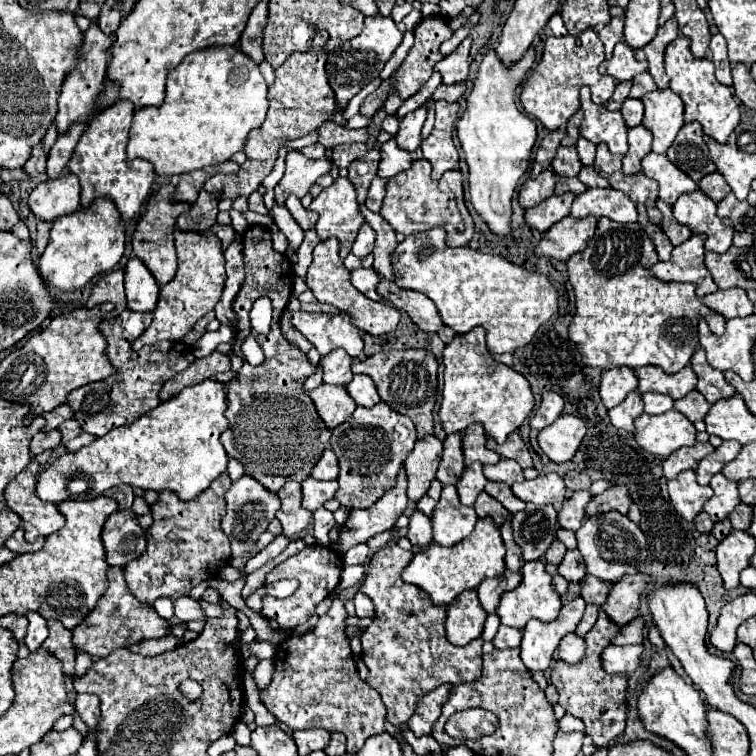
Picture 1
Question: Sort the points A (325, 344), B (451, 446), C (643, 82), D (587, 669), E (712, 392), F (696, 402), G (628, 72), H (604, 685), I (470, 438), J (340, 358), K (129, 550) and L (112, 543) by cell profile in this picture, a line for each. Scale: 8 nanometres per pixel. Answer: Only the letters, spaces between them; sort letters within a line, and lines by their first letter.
A
B
C
D H
E
F
G
I
J
K L

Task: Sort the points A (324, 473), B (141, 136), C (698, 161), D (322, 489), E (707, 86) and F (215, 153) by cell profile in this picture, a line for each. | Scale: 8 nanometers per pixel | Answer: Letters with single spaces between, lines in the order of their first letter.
A
B F
C
D
E

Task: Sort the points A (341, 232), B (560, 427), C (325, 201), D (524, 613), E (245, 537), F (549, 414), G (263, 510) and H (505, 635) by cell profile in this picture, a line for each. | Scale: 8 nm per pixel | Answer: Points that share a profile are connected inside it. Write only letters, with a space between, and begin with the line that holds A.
A C
B
D
E G
F
H

